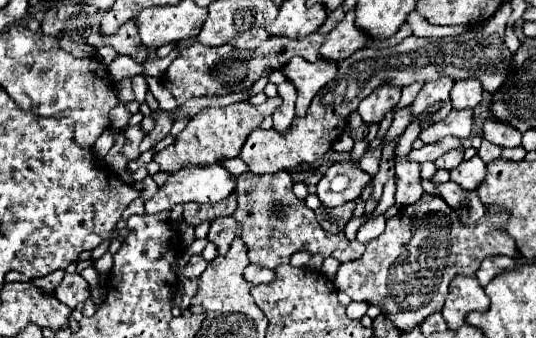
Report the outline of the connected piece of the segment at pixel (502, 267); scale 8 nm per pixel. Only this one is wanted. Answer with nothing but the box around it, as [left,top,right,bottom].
[475,257,517,287]

